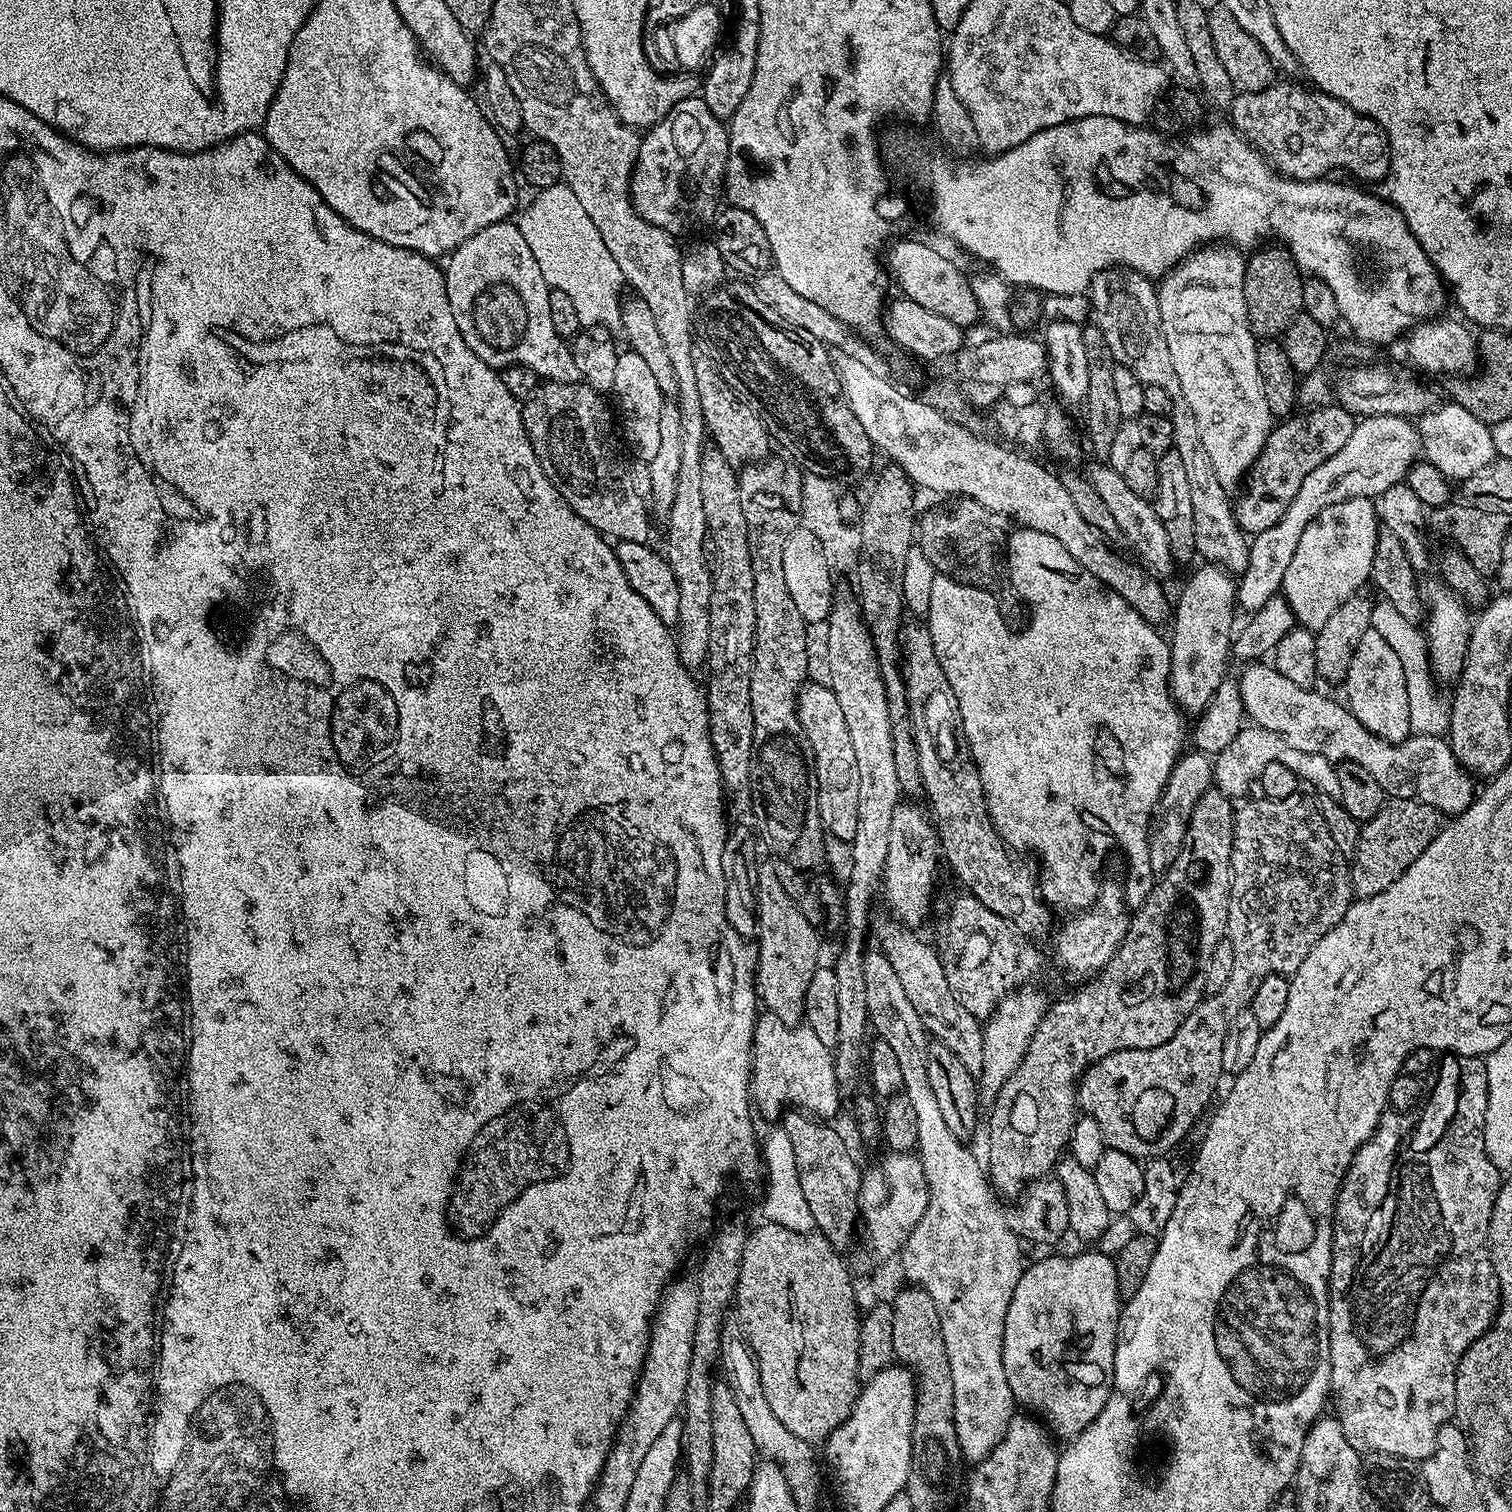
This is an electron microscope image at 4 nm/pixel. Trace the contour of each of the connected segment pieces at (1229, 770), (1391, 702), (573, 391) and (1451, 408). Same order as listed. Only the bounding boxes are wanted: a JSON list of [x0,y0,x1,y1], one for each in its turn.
[[1212,726,1340,802],[1342,628,1413,744],[520,380,650,544],[1419,402,1497,482]]

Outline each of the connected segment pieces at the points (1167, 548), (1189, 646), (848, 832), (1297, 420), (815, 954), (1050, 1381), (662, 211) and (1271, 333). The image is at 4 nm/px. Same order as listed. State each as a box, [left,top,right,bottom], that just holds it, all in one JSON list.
[[1086,462,1178,578],[1168,563,1237,713],[796,683,858,842],[1235,402,1358,534],[755,864,821,1025],[1002,1250,1122,1438],[630,94,728,238],[1242,247,1305,341]]

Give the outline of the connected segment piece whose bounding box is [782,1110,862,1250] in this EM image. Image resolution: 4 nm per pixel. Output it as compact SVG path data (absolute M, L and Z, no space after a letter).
M792 1110L783 1117L782 1127L786 1138L794 1145L794 1162L798 1166L798 1182L802 1182L802 1195L806 1197L806 1206L810 1206L810 1214L814 1214L814 1222L820 1235L825 1236L835 1248L844 1250L852 1240L852 1235L857 1235L860 1219L860 1181L862 1168L856 1165L848 1144L832 1129L833 1125L813 1118L807 1112Z

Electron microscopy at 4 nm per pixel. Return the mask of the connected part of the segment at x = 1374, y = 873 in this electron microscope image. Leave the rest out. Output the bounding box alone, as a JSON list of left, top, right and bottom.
[1350,799,1442,897]

